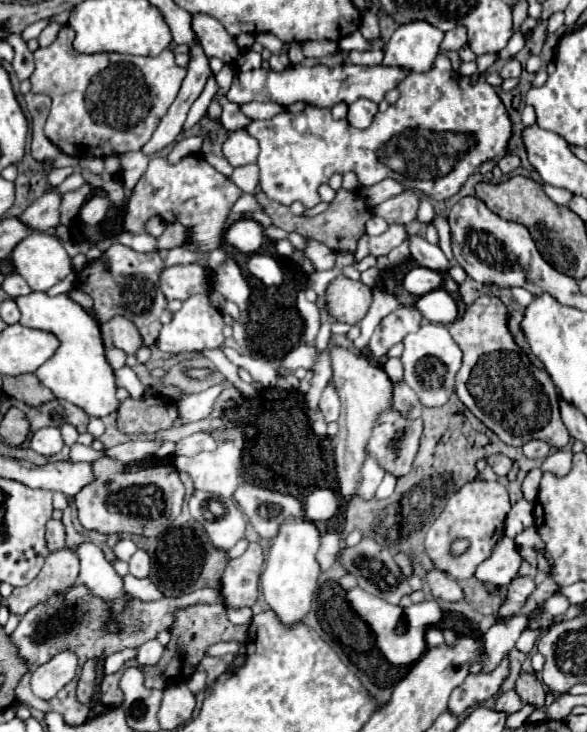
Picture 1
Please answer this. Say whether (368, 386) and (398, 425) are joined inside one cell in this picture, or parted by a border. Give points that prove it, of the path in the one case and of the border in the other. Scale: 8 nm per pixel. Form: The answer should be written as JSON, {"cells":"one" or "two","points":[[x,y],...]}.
{"cells":"two","points":[[367,455],[367,443],[371,438],[373,427],[376,427],[377,419],[380,418],[380,414],[383,413],[383,411],[392,408]]}

